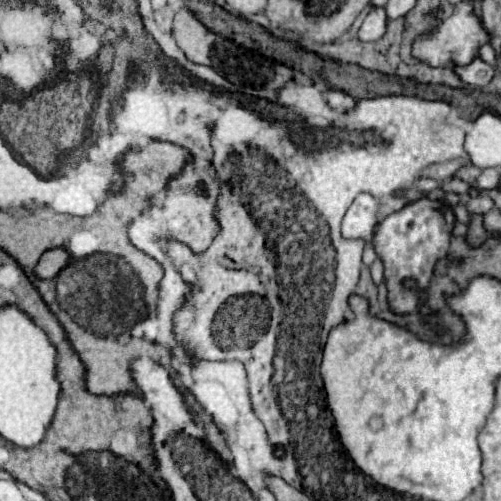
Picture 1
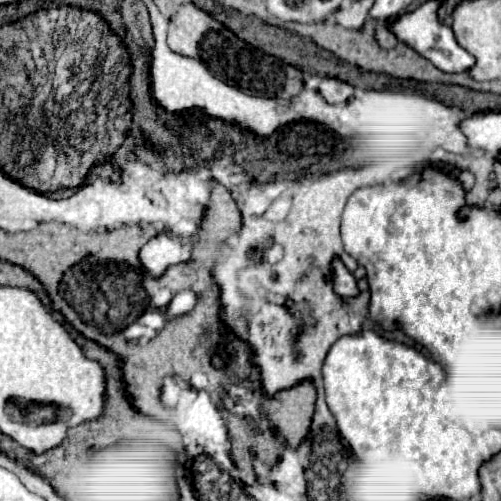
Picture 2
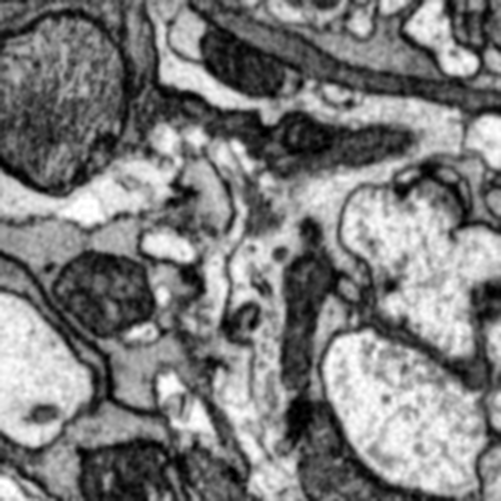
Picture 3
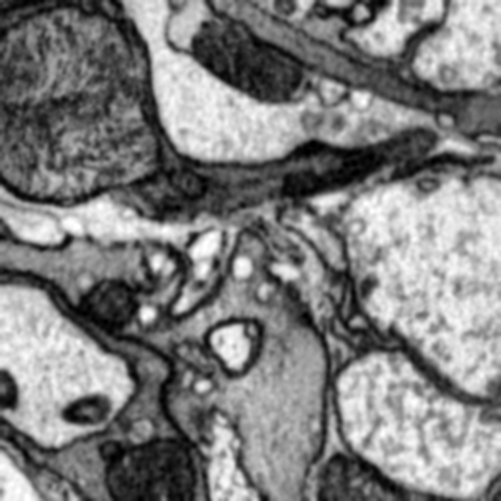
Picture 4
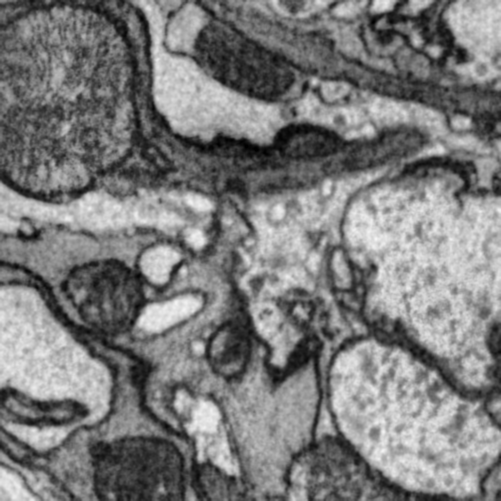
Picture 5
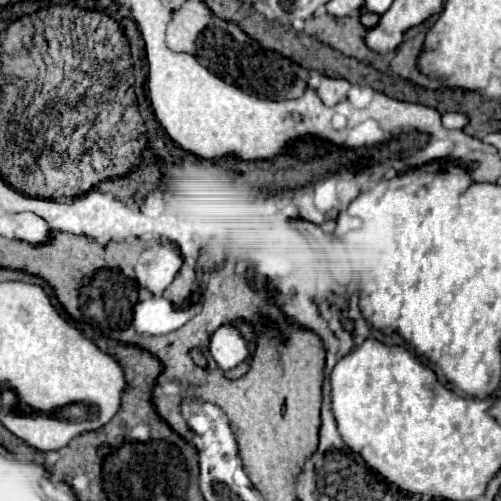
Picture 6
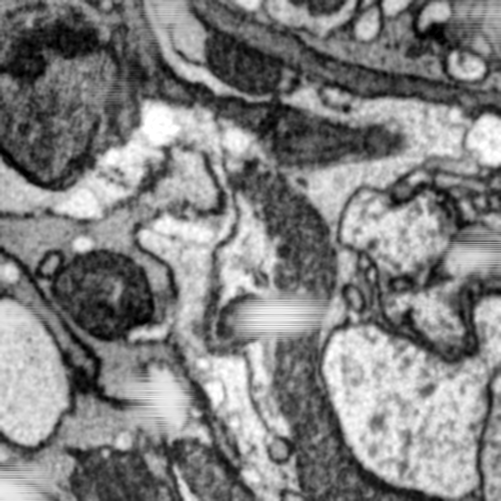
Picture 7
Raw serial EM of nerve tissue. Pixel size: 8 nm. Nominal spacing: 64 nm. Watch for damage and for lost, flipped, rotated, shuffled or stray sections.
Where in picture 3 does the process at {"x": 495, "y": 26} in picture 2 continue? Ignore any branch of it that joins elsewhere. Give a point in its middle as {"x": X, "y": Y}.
{"x": 495, "y": 63}

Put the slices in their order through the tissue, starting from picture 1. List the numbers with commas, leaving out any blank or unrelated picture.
1, 7, 3, 2, 5, 6, 4

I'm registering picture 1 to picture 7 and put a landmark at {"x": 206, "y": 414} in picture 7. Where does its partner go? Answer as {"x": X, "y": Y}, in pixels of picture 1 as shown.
{"x": 206, "y": 414}

